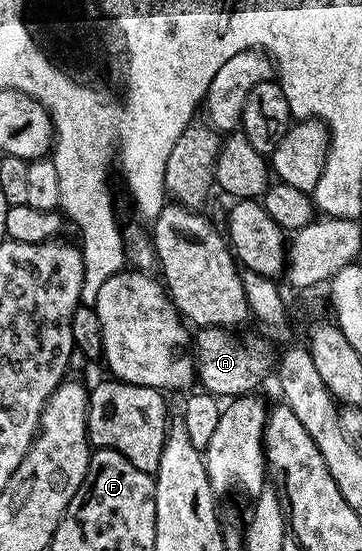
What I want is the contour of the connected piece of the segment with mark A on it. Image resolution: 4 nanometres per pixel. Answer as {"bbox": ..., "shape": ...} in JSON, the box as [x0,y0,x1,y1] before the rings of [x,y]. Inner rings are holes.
{"bbox":[191,327,275,397],"shape":[[[203,327],[196,332],[197,336],[192,336],[191,339],[191,354],[195,364],[195,379],[196,382],[204,390],[216,397],[240,397],[256,392],[257,386],[264,381],[265,378],[270,378],[271,372],[275,367],[275,351],[273,355],[274,344],[270,342],[264,334],[261,335],[245,335],[242,339],[236,339],[236,334],[230,333],[223,327]]]}

